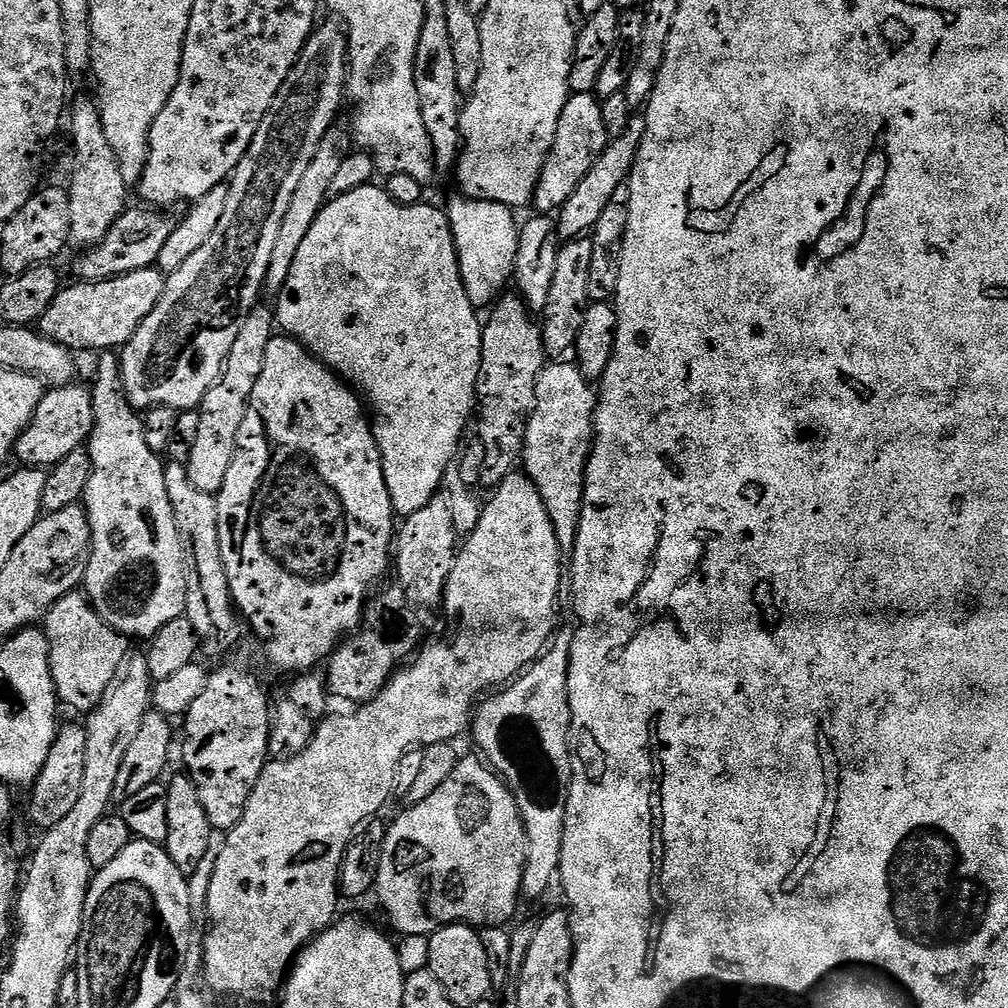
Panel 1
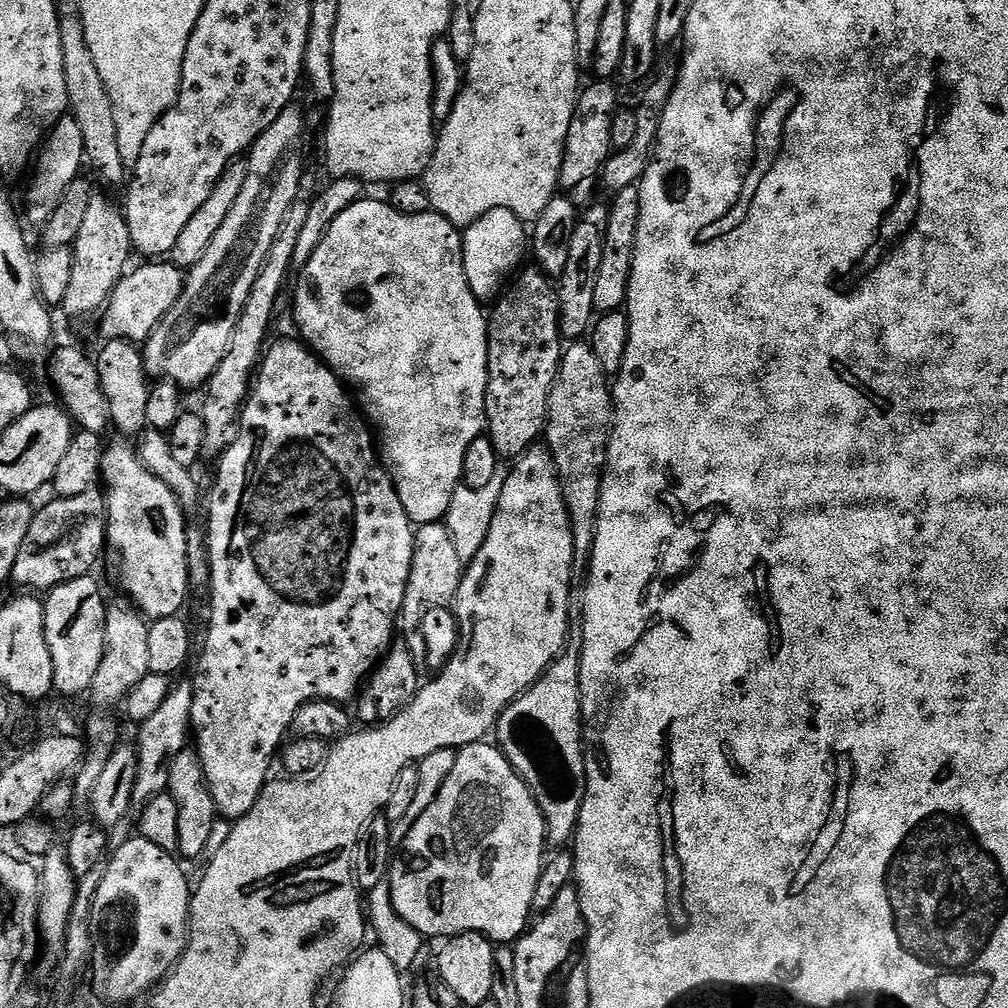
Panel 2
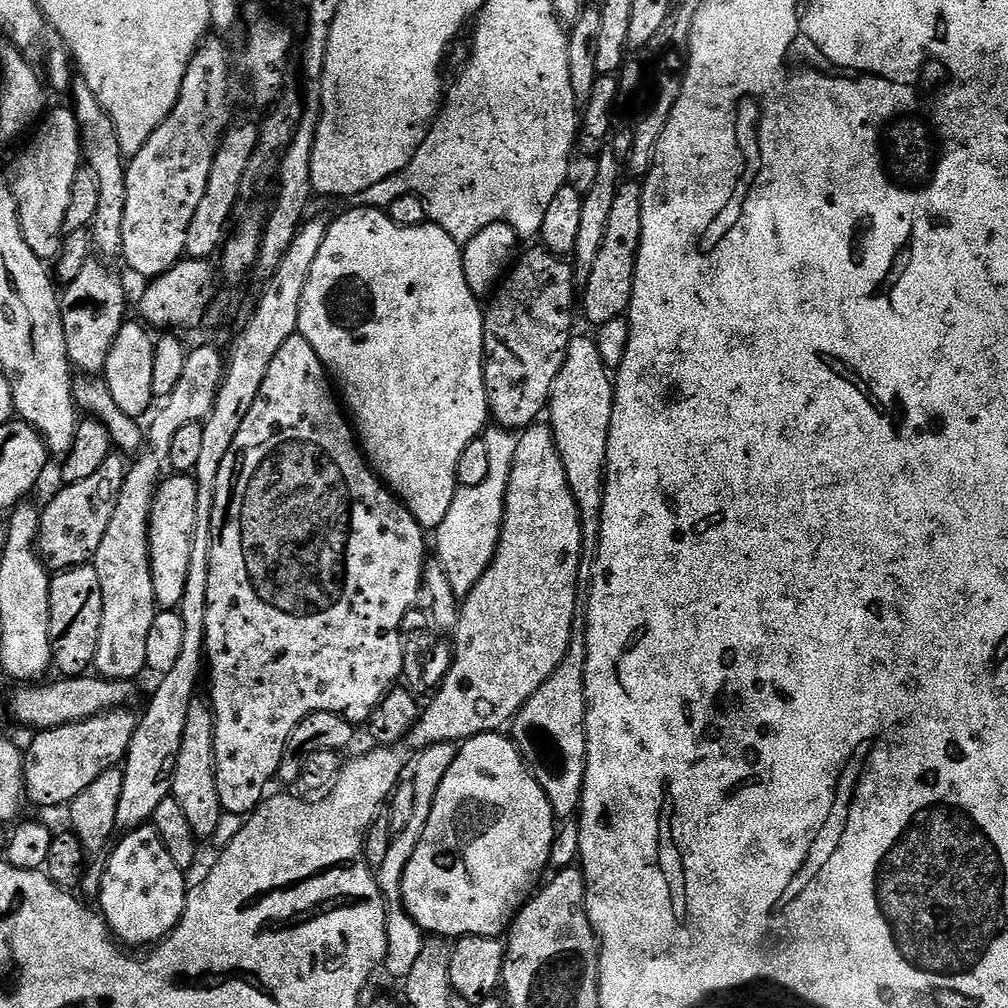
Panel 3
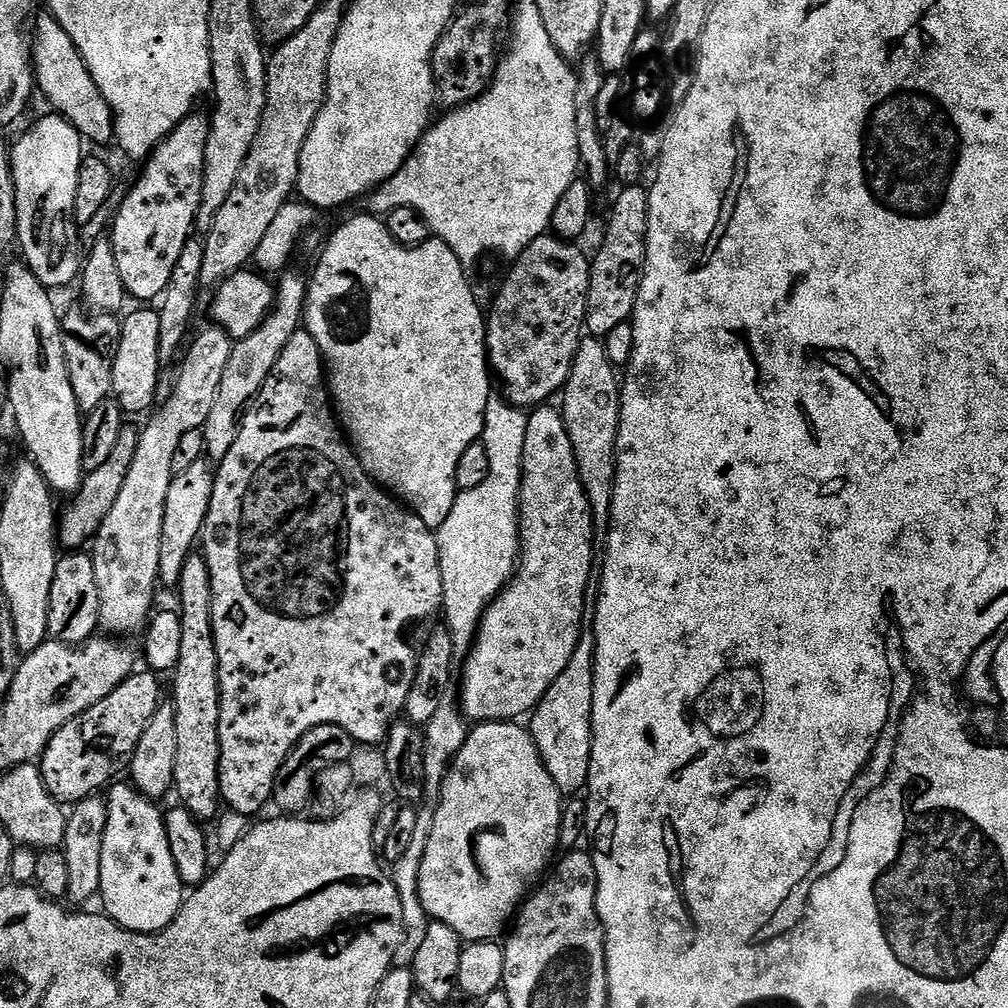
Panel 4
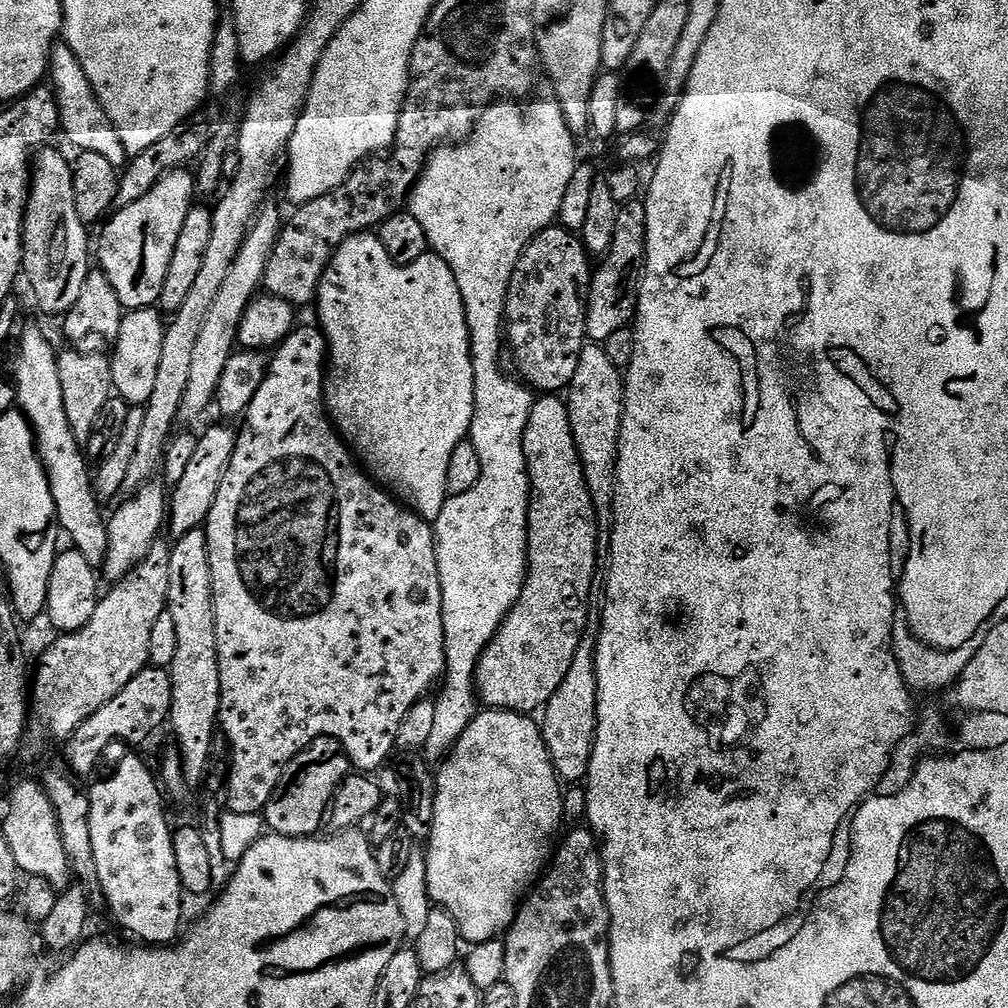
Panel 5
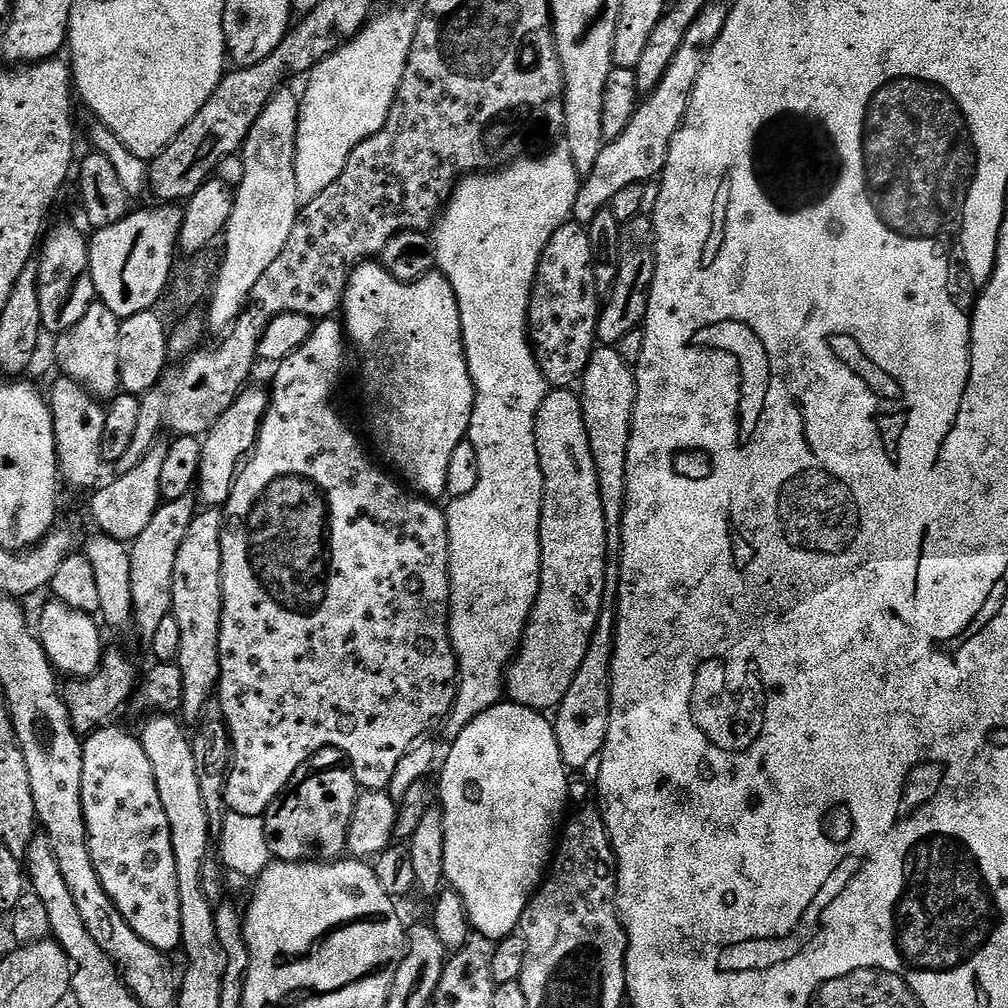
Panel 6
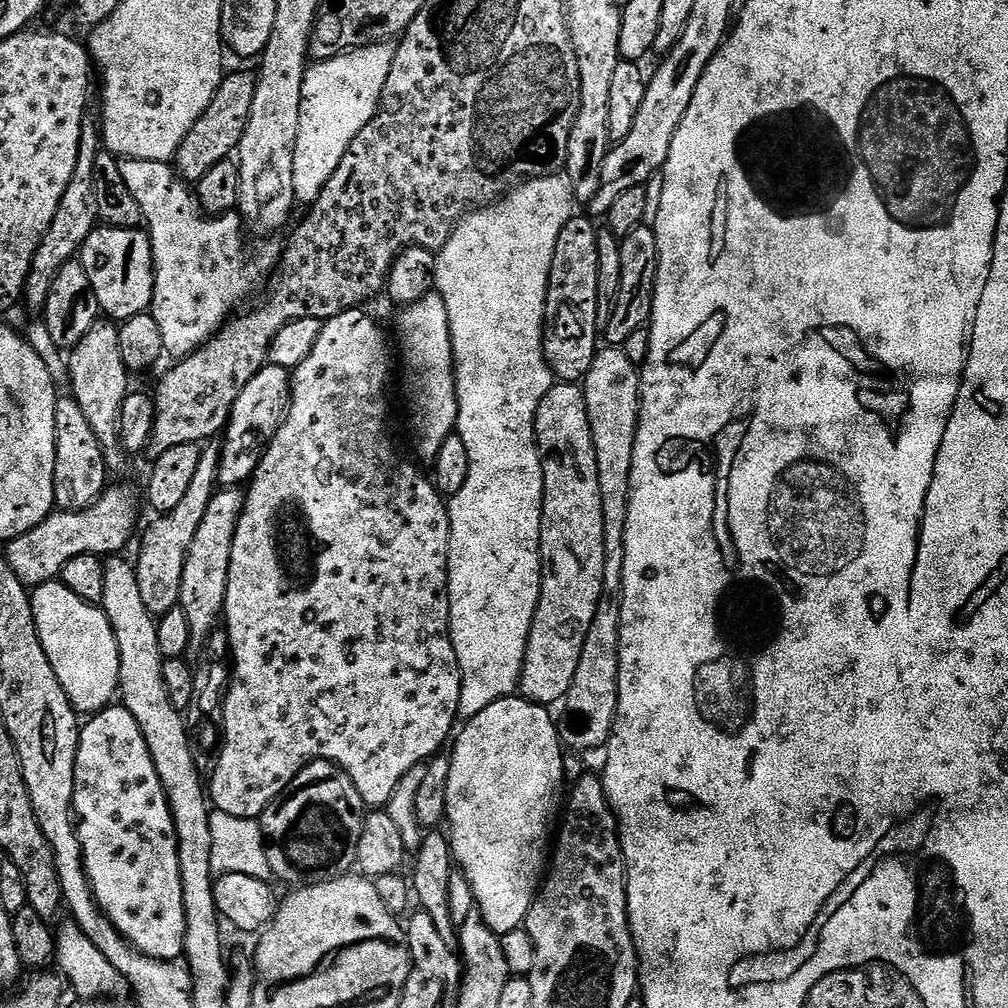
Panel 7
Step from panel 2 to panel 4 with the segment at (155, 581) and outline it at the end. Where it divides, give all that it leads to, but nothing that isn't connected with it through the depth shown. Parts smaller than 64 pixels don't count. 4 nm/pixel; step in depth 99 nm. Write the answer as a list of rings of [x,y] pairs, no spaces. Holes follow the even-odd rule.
[[[207,459],[194,462],[190,470],[175,473],[170,486],[170,494],[166,494],[166,510],[162,526],[162,546],[160,547],[160,579],[159,583],[175,589],[179,585],[182,566],[186,558],[193,555],[195,546],[204,531],[204,519],[210,506],[210,498],[214,490],[214,472]]]

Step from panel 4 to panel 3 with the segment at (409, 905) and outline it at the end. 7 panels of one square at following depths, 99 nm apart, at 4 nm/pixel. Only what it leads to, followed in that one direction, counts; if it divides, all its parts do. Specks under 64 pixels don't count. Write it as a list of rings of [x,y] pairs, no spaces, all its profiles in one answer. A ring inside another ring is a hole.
[[[430,744],[419,753],[416,760],[416,769],[410,772],[410,779],[414,786],[414,813],[409,825],[400,833],[393,835],[389,853],[382,862],[382,866],[376,870],[380,889],[388,901],[387,918],[387,956],[384,959],[383,969],[396,977],[397,980],[408,976],[411,967],[418,959],[426,939],[418,925],[408,916],[404,910],[404,901],[401,898],[401,882],[404,880],[406,866],[413,857],[414,849],[422,838],[422,832],[426,828],[426,818],[430,818],[430,810],[434,806],[434,798],[438,794],[438,786],[442,786],[442,778],[446,778],[446,770],[450,770],[458,751],[456,744]]]

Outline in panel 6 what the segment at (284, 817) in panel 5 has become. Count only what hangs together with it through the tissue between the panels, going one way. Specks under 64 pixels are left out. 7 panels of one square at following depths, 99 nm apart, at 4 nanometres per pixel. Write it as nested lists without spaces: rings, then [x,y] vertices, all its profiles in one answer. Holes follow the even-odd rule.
[[[337,748],[318,750],[294,770],[294,778],[270,802],[262,819],[268,850],[275,859],[331,862],[345,855],[350,818],[358,795],[356,776],[345,764],[344,753]]]

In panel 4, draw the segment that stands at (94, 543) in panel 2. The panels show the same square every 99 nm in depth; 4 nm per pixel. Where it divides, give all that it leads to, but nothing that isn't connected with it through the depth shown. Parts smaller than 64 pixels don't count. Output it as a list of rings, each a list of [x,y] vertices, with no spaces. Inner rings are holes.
[[[125,426],[118,434],[118,443],[115,444],[109,460],[98,466],[98,470],[85,475],[79,490],[69,499],[72,501],[65,506],[64,512],[62,508],[58,516],[58,527],[55,529],[55,538],[61,549],[83,549],[95,537],[96,531],[102,526],[106,514],[110,514],[114,501],[118,499],[118,494],[126,483],[126,474],[130,474],[130,462],[134,462],[137,435],[135,427],[132,429],[132,426]]]

